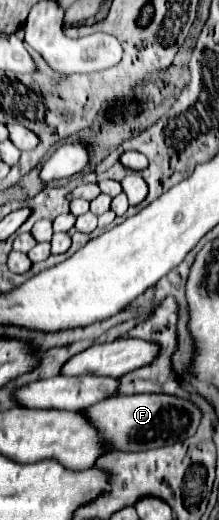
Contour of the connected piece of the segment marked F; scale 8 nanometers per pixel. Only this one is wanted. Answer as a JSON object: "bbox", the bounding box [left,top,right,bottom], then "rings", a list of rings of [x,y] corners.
{"bbox":[82,395,200,451],"rings":[[[130,395],[130,397],[108,397],[102,403],[82,409],[88,423],[96,429],[100,443],[110,451],[146,451],[164,447],[192,437],[200,423],[200,411],[194,403],[170,395]]]}

